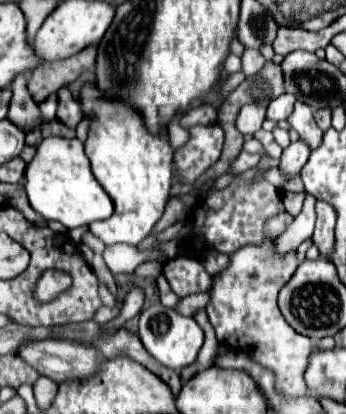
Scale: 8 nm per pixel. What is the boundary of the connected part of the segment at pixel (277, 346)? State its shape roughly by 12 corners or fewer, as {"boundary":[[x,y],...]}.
{"boundary":[[243,247],[213,277],[205,309],[217,341],[241,343],[291,397],[313,341],[277,293],[295,253]]}

